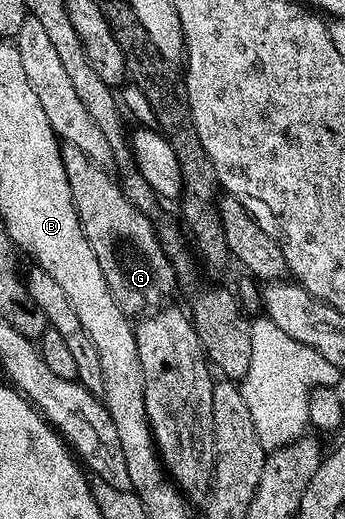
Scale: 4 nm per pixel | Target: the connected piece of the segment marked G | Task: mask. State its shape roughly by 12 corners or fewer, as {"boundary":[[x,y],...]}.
{"boundary":[[66,143],[81,228],[122,311],[168,304],[179,280],[152,218]]}

